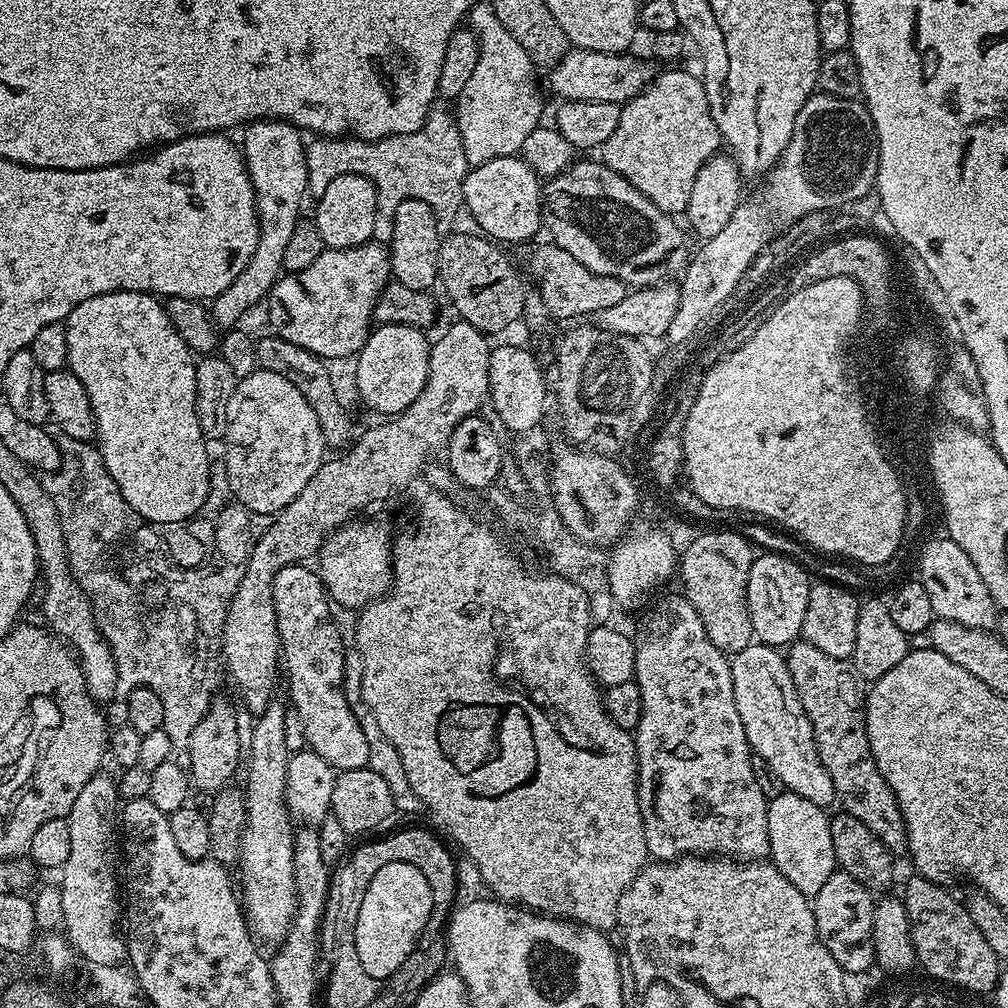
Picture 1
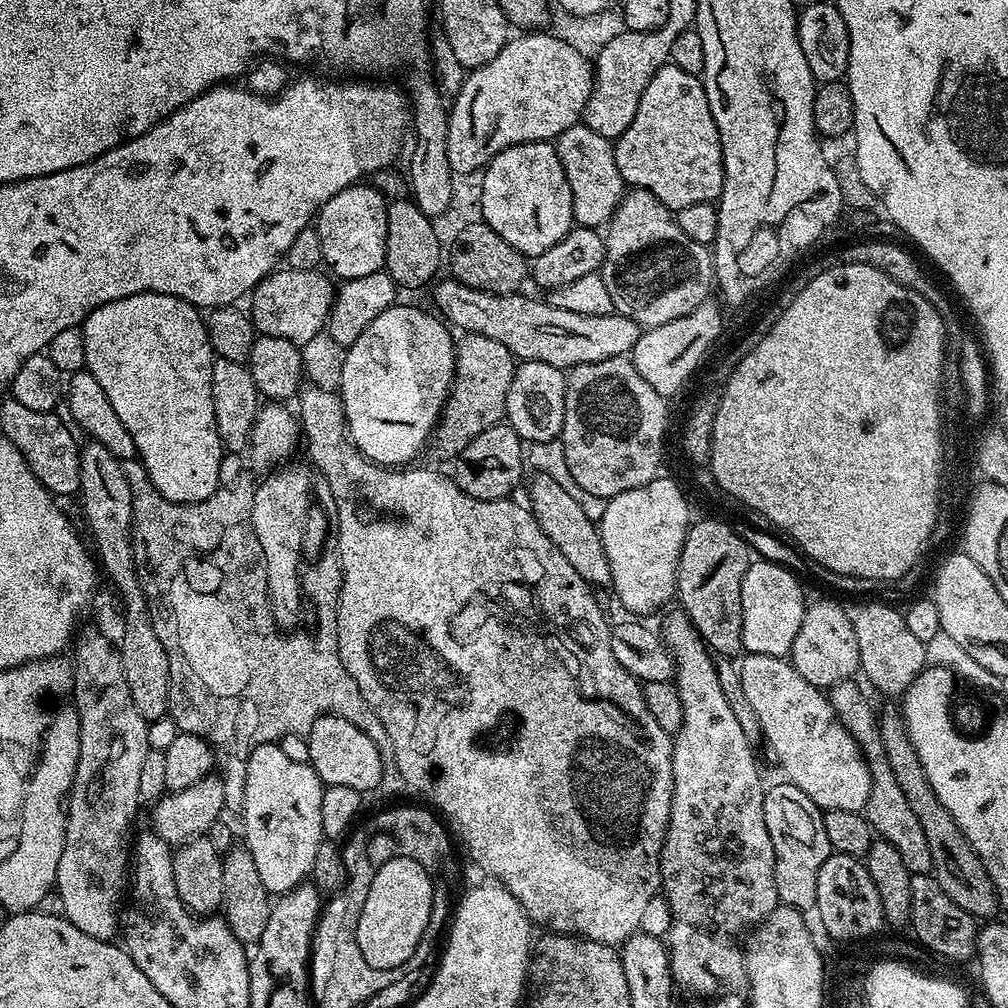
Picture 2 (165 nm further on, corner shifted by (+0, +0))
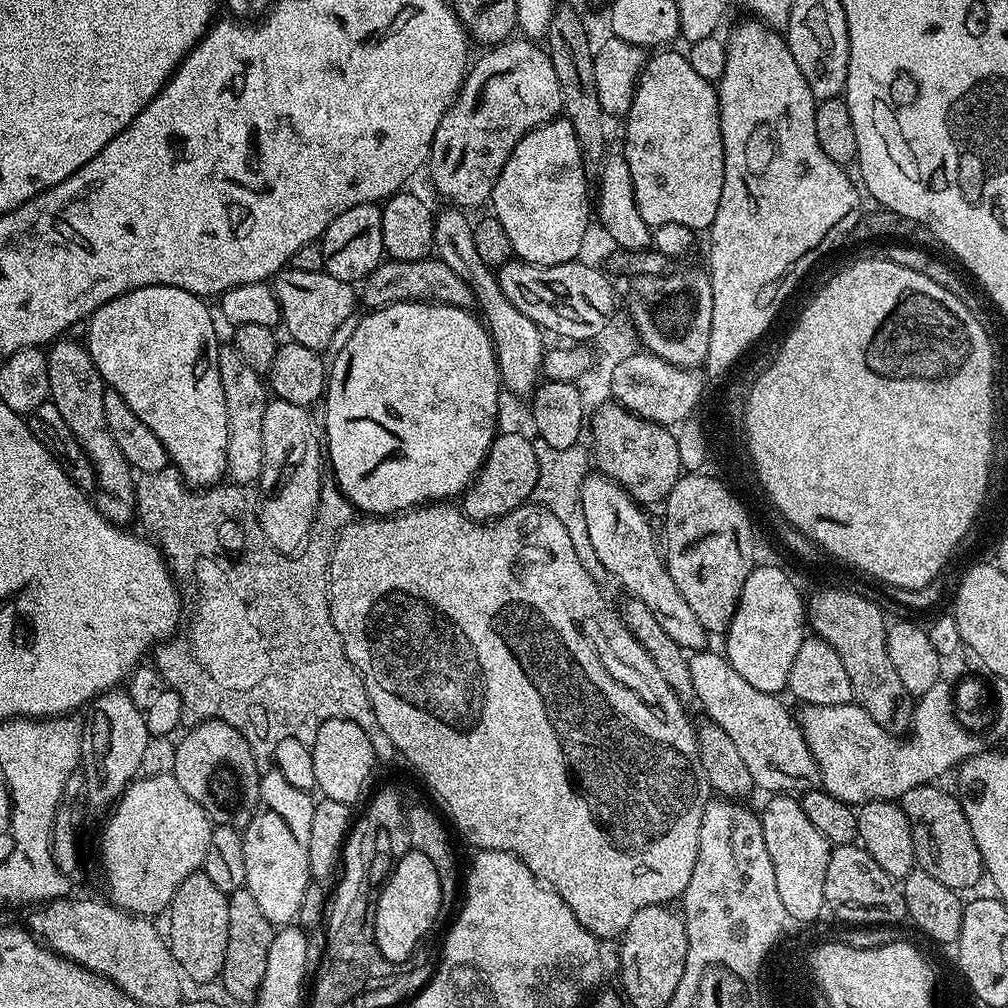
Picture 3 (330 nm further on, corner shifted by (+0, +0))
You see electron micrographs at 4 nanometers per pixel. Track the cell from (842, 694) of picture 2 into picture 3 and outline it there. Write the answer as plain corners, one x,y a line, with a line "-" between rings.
935,783
914,786
906,790
906,794
902,794
898,801
910,822
916,863
919,868
926,870
926,874
938,878
942,886
957,890
972,888
979,882
980,876
982,880
985,875
978,842
974,842
974,834
970,834
970,822
966,822
959,799
953,793
951,796
936,787
940,786

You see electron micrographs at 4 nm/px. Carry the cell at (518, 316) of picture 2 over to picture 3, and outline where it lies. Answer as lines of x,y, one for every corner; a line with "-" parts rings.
439,258
385,259
362,282
358,300
363,307
365,304
365,309
368,310
385,308
407,300
427,300
433,304
449,304
467,309
471,309
474,304
471,286
462,282
462,278
458,278
458,274
454,274
454,270
450,270
450,266
446,266
446,262
442,262

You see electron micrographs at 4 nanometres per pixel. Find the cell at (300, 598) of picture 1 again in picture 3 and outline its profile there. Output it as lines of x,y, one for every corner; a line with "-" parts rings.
342,718
327,720
322,722
322,726
318,726
318,734
310,747
314,758
314,778
319,795
326,800
359,805
359,800
363,798
364,791
368,788
372,767
377,767
378,764
374,746
370,746
370,738
366,730

